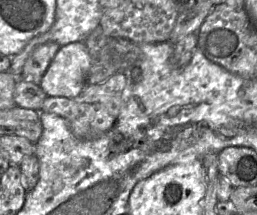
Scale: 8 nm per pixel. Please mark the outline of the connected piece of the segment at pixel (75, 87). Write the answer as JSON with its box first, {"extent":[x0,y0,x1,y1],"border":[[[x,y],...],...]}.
{"extent":[39,42,90,97],"border":[[[83,42],[64,45],[52,59],[39,86],[50,97],[76,97],[87,84],[90,67],[90,54]]]}

